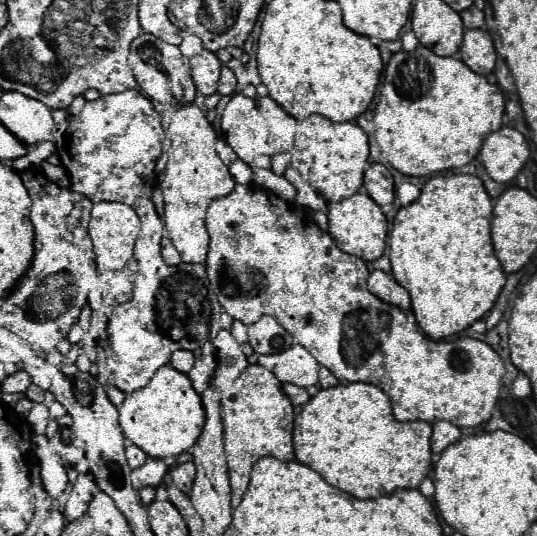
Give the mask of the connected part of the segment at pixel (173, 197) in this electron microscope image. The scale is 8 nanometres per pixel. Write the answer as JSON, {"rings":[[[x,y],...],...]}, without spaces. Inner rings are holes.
{"rings":[[[186,104],[180,110],[176,110],[176,114],[172,116],[172,122],[166,128],[166,134],[168,134],[168,140],[172,142],[172,148],[168,152],[170,154],[168,166],[159,179],[164,198],[164,226],[184,262],[204,262],[208,254],[208,232],[204,222],[206,208],[214,198],[228,194],[234,188],[234,180],[228,174],[228,166],[218,158],[216,134],[212,124],[208,122],[204,112],[196,104]]]}

